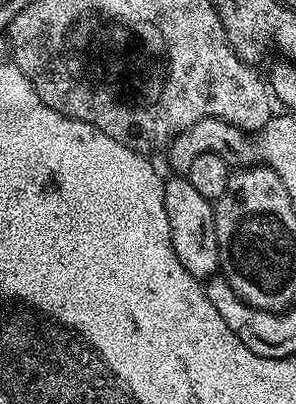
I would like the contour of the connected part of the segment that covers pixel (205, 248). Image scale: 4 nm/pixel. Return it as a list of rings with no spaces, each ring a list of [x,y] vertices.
[[[173,176],[165,182],[165,203],[167,224],[171,224],[171,244],[179,264],[199,280],[214,277],[219,270],[219,244],[215,236],[213,202],[205,199],[185,176]]]

